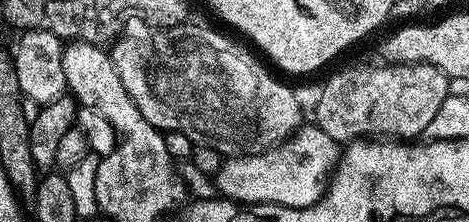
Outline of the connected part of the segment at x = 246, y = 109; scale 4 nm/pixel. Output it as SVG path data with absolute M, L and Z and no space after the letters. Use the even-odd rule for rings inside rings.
M181 25L169 27L163 33L144 35L141 39L120 37L111 44L112 63L122 77L130 97L138 105L142 117L161 133L177 131L192 139L196 145L216 149L225 157L257 155L279 147L302 126L300 103L296 95L280 79L275 79L266 68L243 47L220 31L208 27Z

